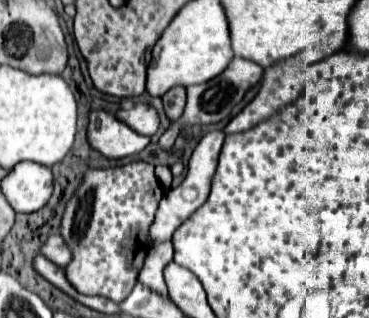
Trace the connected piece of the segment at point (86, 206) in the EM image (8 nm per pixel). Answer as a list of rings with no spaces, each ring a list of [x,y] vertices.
[[[130,162],[118,168],[90,170],[68,202],[60,234],[74,258],[64,268],[70,284],[82,294],[104,296],[112,302],[126,300],[148,254],[148,226],[164,190],[148,162]]]

